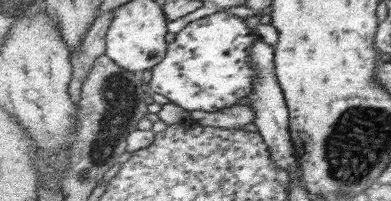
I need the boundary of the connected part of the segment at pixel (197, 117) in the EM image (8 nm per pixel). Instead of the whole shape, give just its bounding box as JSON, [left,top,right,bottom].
[191,103,254,129]

